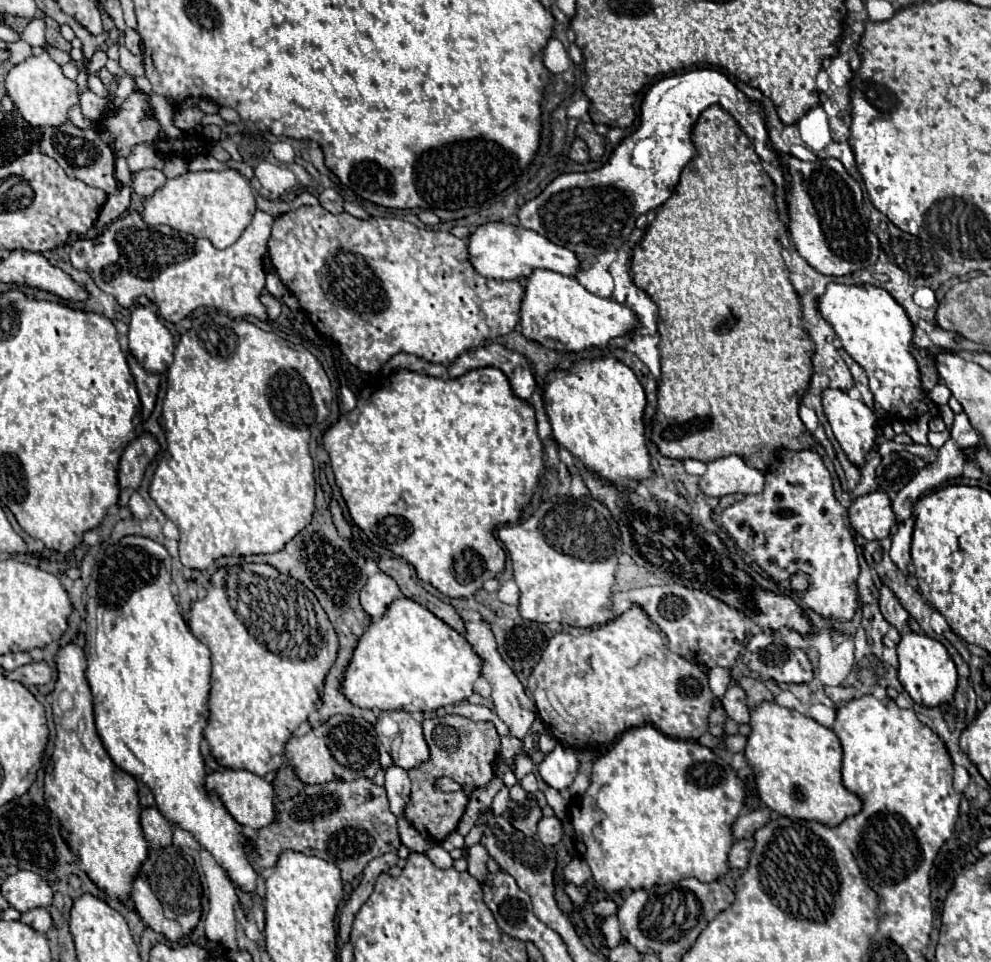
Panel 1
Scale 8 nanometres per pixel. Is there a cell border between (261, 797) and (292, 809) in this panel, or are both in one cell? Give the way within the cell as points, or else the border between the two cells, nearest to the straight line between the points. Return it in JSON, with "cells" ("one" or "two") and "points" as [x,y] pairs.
{"cells":"two","points":[[257,832],[260,829],[262,829],[262,827],[267,827],[270,826],[270,823],[277,822],[277,803]]}

